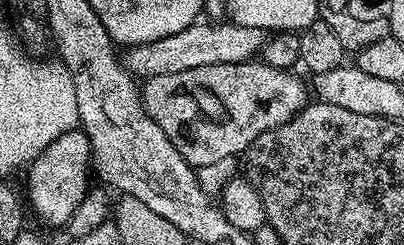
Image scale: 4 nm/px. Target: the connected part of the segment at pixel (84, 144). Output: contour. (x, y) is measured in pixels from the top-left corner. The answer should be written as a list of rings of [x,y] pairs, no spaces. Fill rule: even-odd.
[[[74,130],[59,134],[59,138],[55,138],[55,142],[51,142],[51,146],[47,146],[47,150],[43,150],[43,154],[39,154],[32,164],[28,165],[28,207],[32,211],[34,208],[49,224],[68,225],[71,214],[75,214],[79,202],[83,202],[83,198],[89,193],[92,163],[91,142],[85,132]]]

